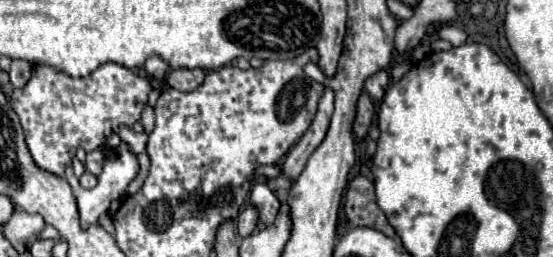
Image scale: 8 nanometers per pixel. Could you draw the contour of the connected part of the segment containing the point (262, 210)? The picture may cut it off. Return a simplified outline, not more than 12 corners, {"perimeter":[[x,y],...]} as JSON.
{"perimeter":[[264,183],[250,189],[260,221],[272,225],[280,203]]}

